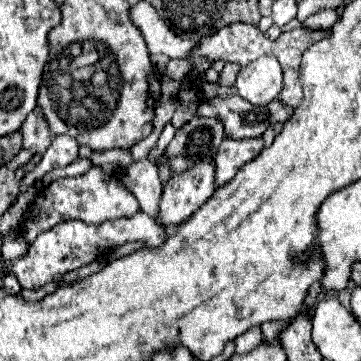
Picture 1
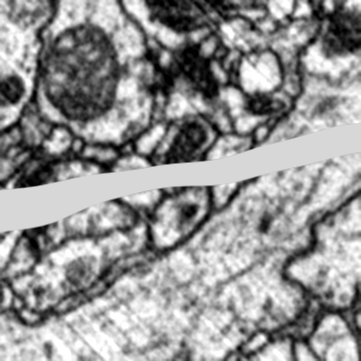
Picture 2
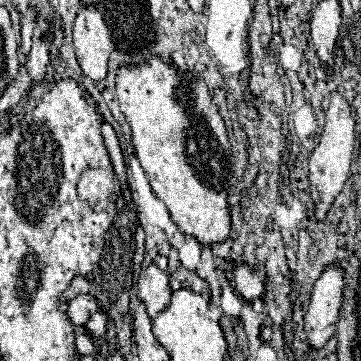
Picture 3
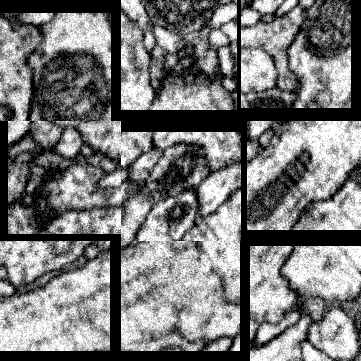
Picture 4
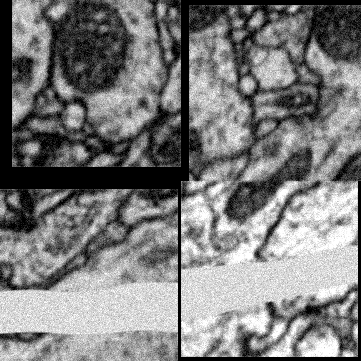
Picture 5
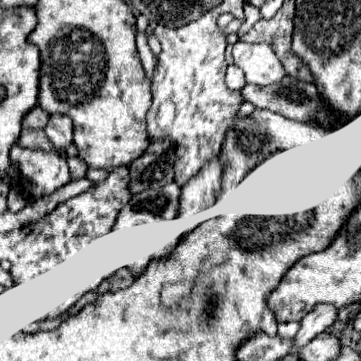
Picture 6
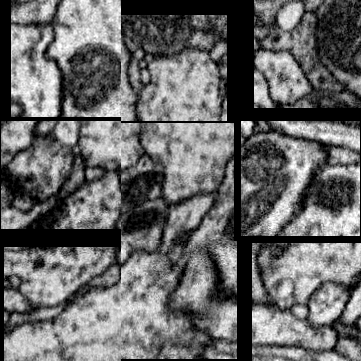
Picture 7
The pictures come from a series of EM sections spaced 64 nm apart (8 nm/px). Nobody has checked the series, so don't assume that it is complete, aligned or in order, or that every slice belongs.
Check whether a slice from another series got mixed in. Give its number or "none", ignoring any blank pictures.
3

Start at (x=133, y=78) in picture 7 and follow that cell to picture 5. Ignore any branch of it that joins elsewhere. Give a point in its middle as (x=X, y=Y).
(x=168, y=43)

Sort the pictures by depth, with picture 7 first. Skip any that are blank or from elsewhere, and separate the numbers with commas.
7, 6, 5, 4, 2, 1

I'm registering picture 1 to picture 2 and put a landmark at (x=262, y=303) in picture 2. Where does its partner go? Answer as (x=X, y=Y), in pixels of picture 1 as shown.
(x=259, y=292)

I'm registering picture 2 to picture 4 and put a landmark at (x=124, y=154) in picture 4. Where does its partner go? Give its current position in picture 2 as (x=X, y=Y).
(x=120, y=134)

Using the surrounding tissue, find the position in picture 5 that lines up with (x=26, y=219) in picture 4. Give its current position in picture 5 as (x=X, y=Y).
(x=13, y=216)

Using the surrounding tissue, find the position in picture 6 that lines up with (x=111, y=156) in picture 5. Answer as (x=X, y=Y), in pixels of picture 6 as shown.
(x=98, y=180)

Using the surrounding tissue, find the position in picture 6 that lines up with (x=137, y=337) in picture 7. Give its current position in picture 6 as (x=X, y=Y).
(x=149, y=359)

